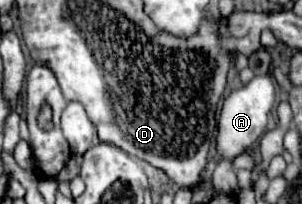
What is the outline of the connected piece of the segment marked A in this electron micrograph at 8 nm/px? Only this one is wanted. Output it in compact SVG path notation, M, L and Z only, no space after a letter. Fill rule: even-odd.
M261 75L261 77L253 77L253 81L249 81L245 87L233 91L221 109L221 117L219 117L219 127L217 127L217 157L215 163L219 163L219 159L227 159L233 161L239 155L243 155L247 149L251 149L255 145L255 141L261 139L265 125L267 125L267 113L271 111L271 105L275 101L275 87L269 75Z

